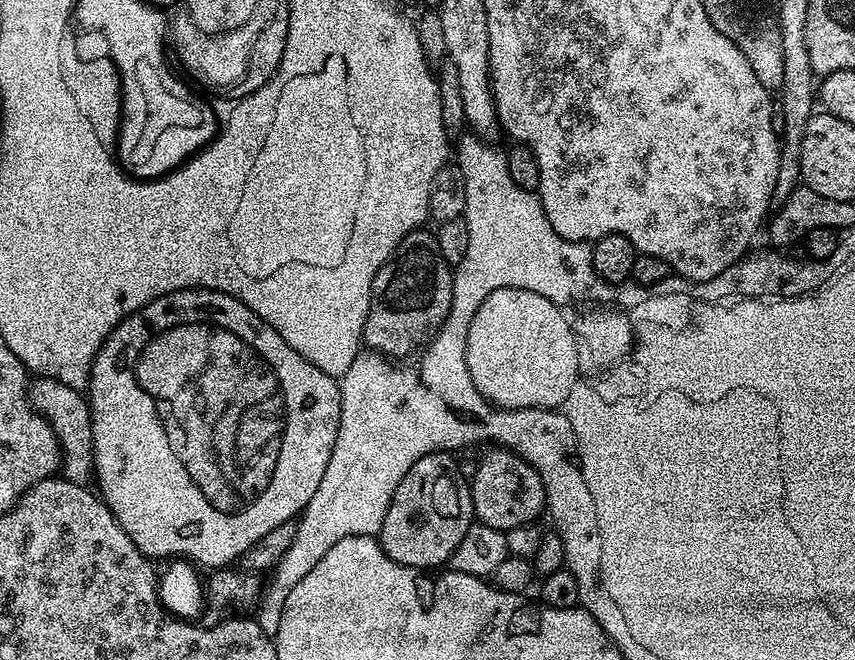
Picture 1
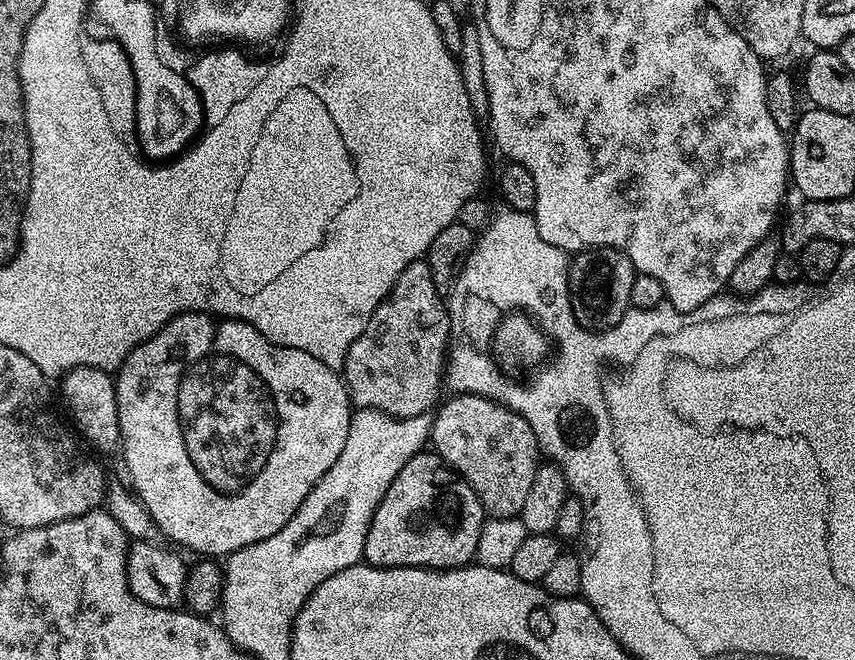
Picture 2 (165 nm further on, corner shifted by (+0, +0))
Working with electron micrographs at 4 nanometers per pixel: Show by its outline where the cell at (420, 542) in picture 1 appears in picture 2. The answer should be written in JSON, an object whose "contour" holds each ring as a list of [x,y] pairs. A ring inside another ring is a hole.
{"contour":[[[422,450],[416,456],[412,456],[410,462],[406,462],[406,466],[402,466],[402,470],[398,470],[398,478],[394,478],[394,482],[390,482],[382,502],[377,506],[376,513],[368,526],[368,533],[366,534],[364,560],[374,568],[434,568],[437,570],[463,568],[473,563],[476,547],[478,546],[478,534],[482,530],[485,519],[484,507],[480,505],[480,499],[476,497],[472,487],[442,457],[436,455],[435,451]]]}

